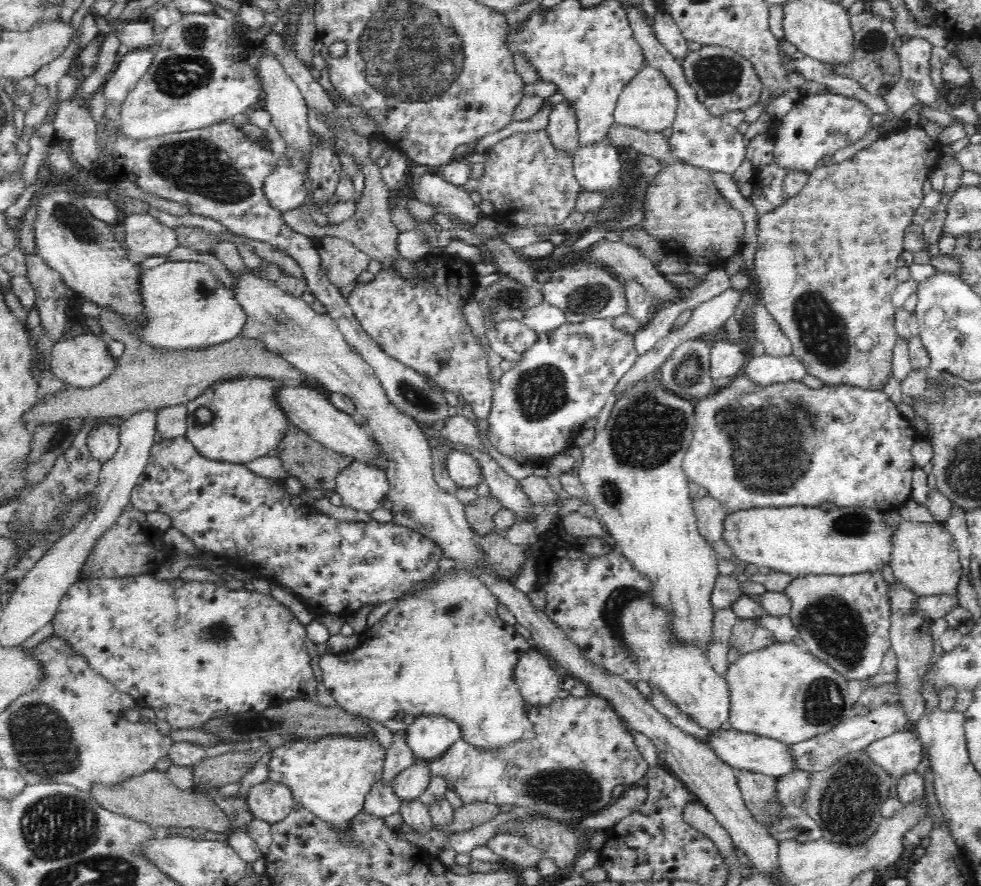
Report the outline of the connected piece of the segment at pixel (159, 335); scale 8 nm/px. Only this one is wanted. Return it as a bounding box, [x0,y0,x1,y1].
[135,261,247,350]

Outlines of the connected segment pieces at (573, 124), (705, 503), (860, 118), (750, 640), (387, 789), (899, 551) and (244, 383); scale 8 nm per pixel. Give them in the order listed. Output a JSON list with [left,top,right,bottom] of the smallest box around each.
[[547,101,578,150],[693,493,726,545],[767,92,874,173],[727,617,776,656],[364,778,404,818],[890,520,962,596],[185,377,289,464]]

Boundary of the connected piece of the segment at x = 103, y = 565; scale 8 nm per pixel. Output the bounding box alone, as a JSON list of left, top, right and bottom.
[78,501,176,578]

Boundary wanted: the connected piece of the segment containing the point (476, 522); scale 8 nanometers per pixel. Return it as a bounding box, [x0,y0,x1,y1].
[465,494,502,536]

